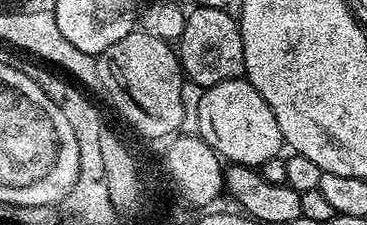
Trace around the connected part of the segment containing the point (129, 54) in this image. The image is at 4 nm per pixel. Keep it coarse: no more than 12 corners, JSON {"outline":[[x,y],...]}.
{"outline":[[144,31],[96,54],[102,94],[139,136],[185,121],[178,50]]}

